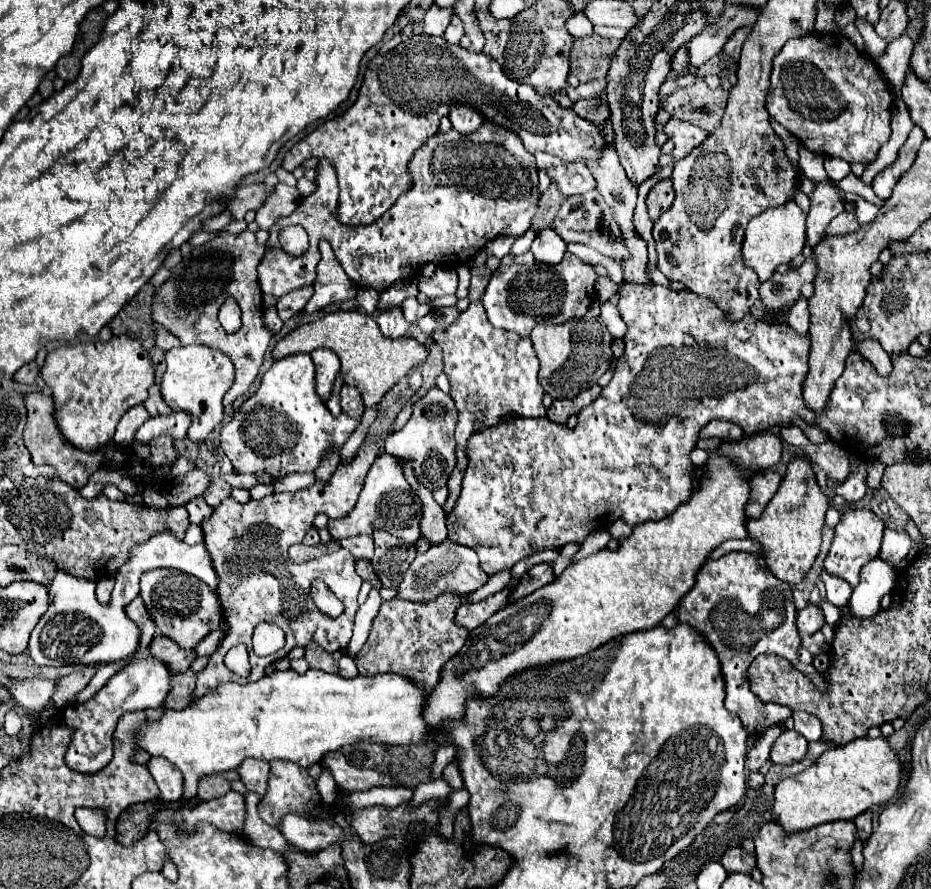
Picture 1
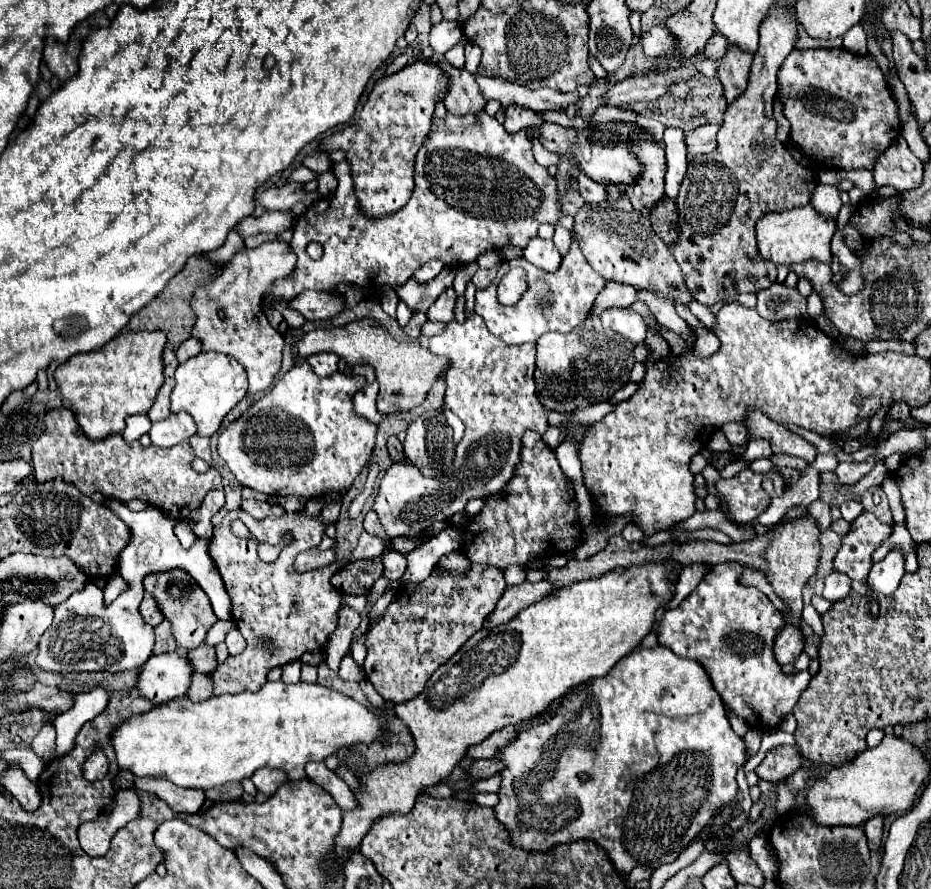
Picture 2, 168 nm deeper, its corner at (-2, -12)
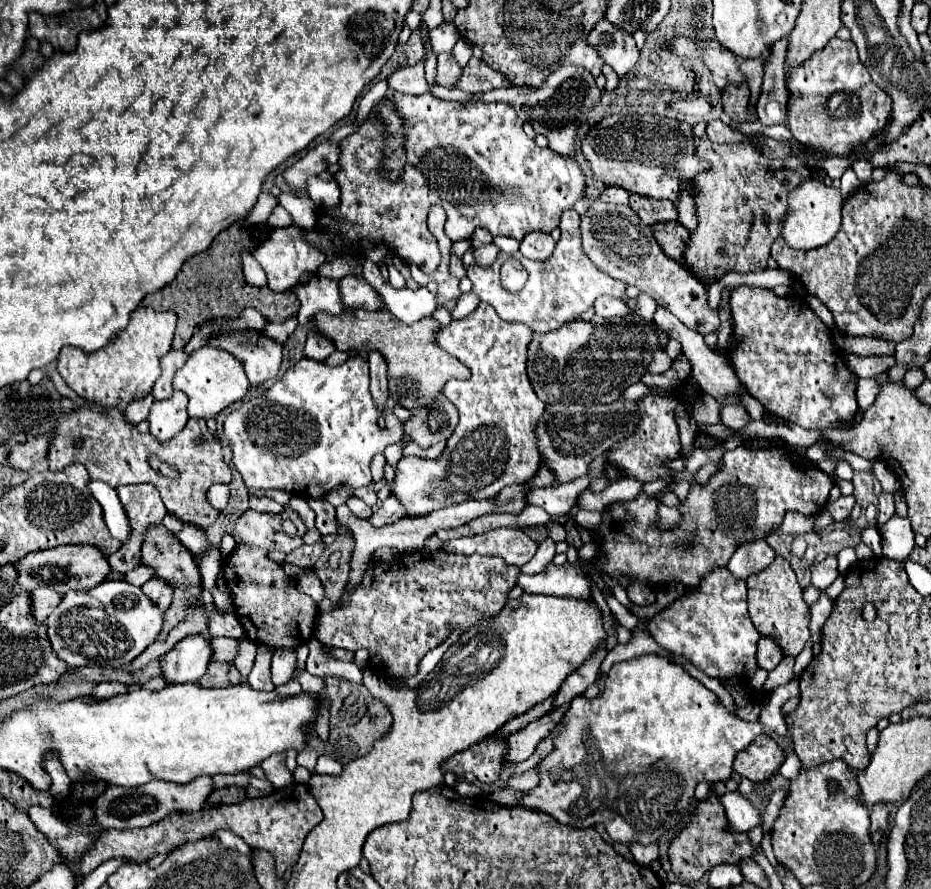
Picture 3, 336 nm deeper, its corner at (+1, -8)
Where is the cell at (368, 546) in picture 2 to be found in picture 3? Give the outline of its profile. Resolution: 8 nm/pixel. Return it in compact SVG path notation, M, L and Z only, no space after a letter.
M387 497L387 499L383 501L383 505L371 515L369 523L371 523L373 527L383 527L383 525L389 525L389 523L401 519L403 513L405 513L405 509L401 509L401 505L397 503L397 499L395 499L395 497Z

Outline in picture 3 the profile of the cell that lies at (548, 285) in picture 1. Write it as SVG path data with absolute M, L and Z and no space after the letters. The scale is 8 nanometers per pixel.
M569 209L561 215L561 239L557 241L557 247L553 251L553 255L547 261L531 261L525 259L519 251L513 253L513 257L517 257L517 261L523 263L523 267L529 273L529 281L525 283L523 291L519 293L509 293L501 287L499 281L499 267L509 259L507 253L499 253L497 261L491 267L479 267L479 265L471 265L467 269L467 277L473 283L473 293L495 307L497 315L503 321L513 321L513 323L523 323L529 325L533 329L533 333L547 333L551 329L559 329L563 323L567 321L575 321L579 319L593 303L597 297L601 295L613 295L613 297L621 297L627 301L629 307L635 307L633 299L627 299L625 295L625 285L605 273L601 273L583 253L581 249L581 235L579 235L579 215Z

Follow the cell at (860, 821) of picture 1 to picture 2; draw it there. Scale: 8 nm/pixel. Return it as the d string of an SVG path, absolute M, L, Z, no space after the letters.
M876 815L876 817L872 817L872 819L868 819L864 823L870 851L878 851L880 849L880 845L882 845L882 827L884 827L884 817L882 815Z

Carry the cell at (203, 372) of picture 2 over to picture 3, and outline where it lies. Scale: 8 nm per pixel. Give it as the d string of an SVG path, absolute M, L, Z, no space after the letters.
M201 347L189 355L187 363L175 373L173 389L183 391L189 397L189 417L197 419L215 419L219 411L227 405L241 401L249 389L249 381L245 377L243 365L227 351L215 347Z

